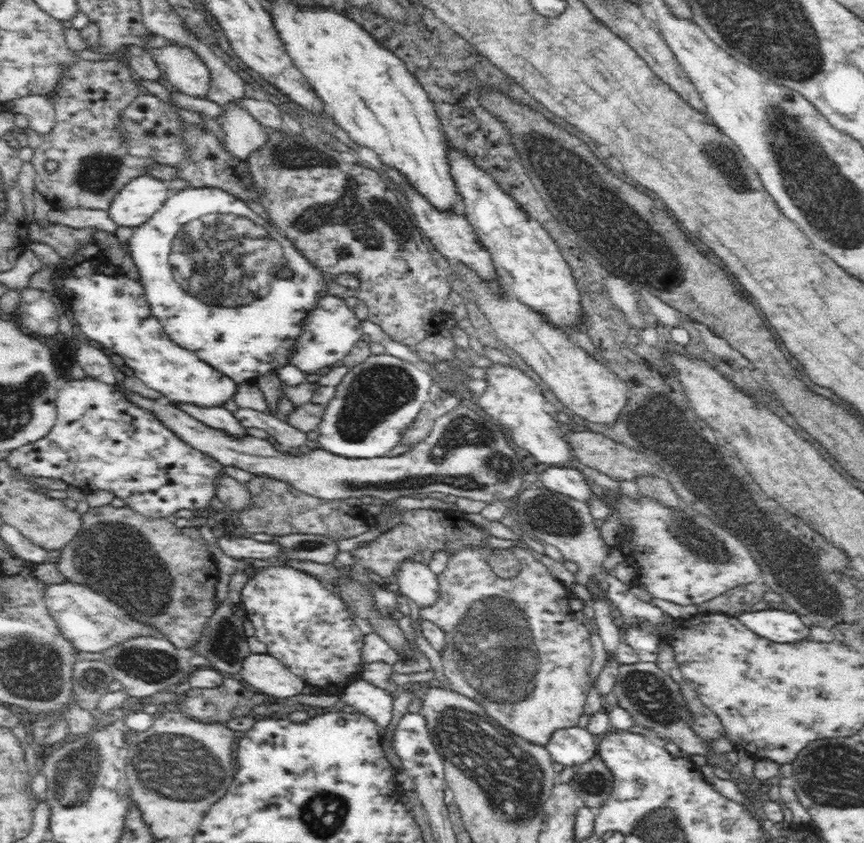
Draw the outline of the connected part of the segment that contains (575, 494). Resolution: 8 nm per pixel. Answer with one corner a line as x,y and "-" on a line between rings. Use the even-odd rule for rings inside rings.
542,466
538,472
538,480
544,488
572,496
574,500
588,502
594,494
584,482
584,474
578,468
556,468
556,466

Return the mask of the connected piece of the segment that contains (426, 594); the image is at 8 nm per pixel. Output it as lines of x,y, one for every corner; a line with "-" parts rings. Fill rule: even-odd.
402,560
392,578
398,594
410,598
420,606
436,606
436,598
440,598
440,582
436,574
424,564
416,560

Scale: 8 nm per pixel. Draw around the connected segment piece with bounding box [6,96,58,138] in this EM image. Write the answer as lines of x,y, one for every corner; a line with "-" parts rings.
24,96
22,100
16,102
8,102
6,104
8,110
14,110
18,114
24,114
28,118
28,128
32,128
36,134
40,134
42,138
56,126
56,110
54,104
50,104
46,100
46,96

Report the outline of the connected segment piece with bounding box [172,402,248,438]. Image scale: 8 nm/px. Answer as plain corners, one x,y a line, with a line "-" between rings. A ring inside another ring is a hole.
172,402
172,406
184,410
186,414
190,414
192,418
204,422
210,428
216,430
224,430
226,434
234,436
234,438
244,438
248,436
242,428
242,424
232,416
232,412
224,410
222,406
198,406
198,404
184,404
184,402

